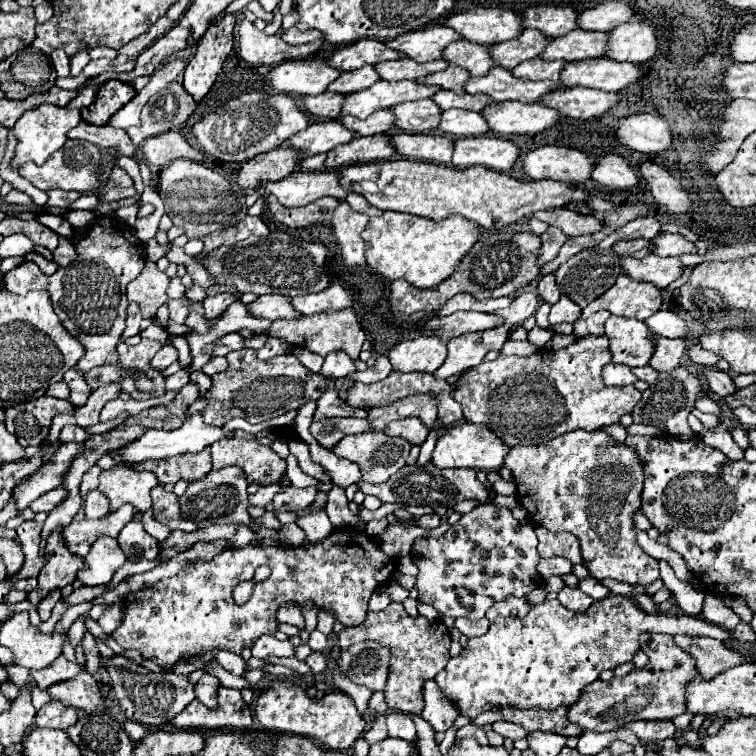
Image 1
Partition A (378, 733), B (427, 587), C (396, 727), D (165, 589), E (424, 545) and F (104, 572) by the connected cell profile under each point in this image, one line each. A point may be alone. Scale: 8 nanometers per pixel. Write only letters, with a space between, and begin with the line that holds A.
A
B E
C
D
F

